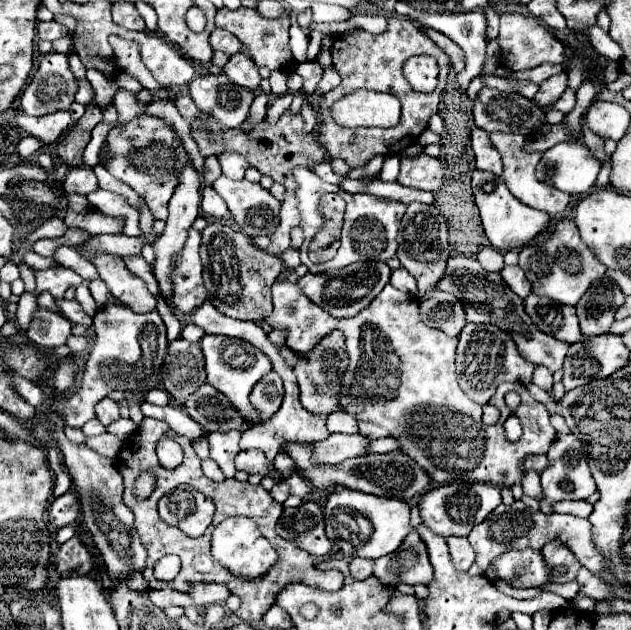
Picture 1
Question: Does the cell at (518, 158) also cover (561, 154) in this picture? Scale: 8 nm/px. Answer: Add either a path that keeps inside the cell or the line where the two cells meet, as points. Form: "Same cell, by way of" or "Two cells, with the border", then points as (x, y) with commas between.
Two cells, with the border (542, 153), (541, 161), (536, 165), (536, 177), (541, 182), (553, 186), (554, 189), (561, 190), (561, 192), (566, 192), (572, 197)

